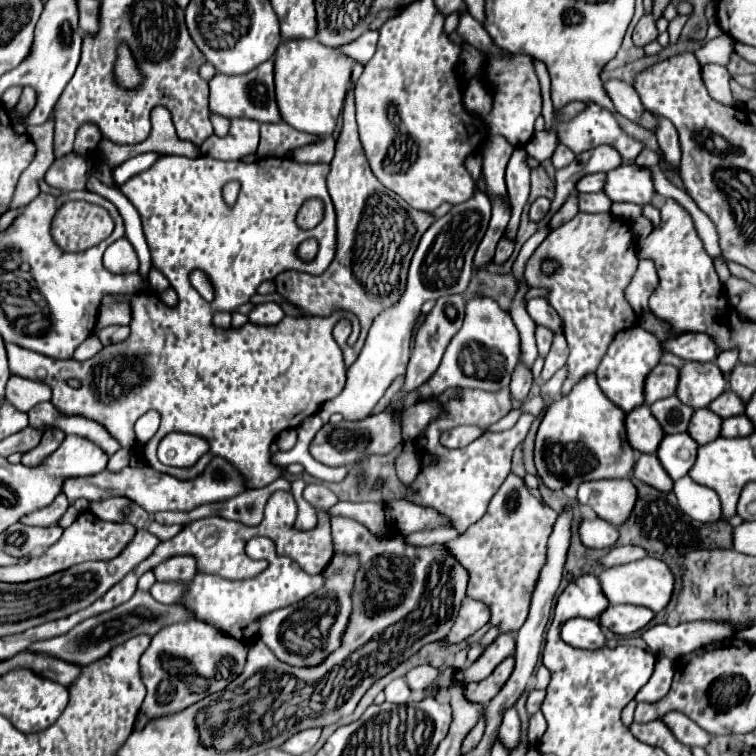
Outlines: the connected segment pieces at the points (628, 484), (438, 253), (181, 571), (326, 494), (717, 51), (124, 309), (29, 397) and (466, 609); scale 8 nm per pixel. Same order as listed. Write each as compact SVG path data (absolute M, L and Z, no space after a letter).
M595 480L581 482L577 492L579 504L591 506L599 518L613 526L625 524L633 504L637 502L637 488L631 480Z
M473 154L467 158L467 170L471 172L475 180L477 192L463 204L453 206L443 218L437 218L429 230L423 234L413 260L409 264L409 274L407 274L407 284L405 292L401 294L401 300L393 304L393 308L385 308L375 320L369 330L369 336L365 340L365 346L359 354L359 358L351 364L347 372L347 386L341 392L341 396L327 400L321 410L317 412L323 422L329 420L333 412L341 412L343 418L347 420L359 420L369 416L377 400L385 394L389 384L399 376L405 374L405 368L411 358L411 340L413 340L413 330L421 314L421 306L427 300L437 300L441 296L451 296L451 294L463 294L471 276L473 276L473 254L479 246L479 240L483 238L487 224L489 224L489 212L491 212L491 202L489 198L479 190L477 182L481 176L481 166L479 166L479 154Z
M174 556L169 558L169 562L163 562L153 569L154 575L159 575L159 579L167 579L167 581L176 581L183 584L185 588L189 588L189 584L193 582L197 568L195 568L195 560L189 556Z
M307 484L305 490L303 490L303 498L311 506L317 506L321 510L327 510L327 508L331 508L337 502L337 496L323 484Z
M713 38L707 42L707 46L695 50L695 56L701 64L709 64L709 62L715 62L715 64L723 64L727 66L729 60L731 60L731 54L735 50L735 40L733 38Z
M113 304L109 308L101 308L97 316L97 328L111 326L111 324L129 324L129 306L127 304Z
M11 376L7 382L7 400L21 412L29 412L39 402L47 402L51 398L51 390L43 382L27 380L21 376Z
M465 598L459 618L455 622L455 626L451 628L451 632L445 636L447 642L459 642L469 638L473 632L477 632L481 626L485 626L489 622L489 608L483 602Z

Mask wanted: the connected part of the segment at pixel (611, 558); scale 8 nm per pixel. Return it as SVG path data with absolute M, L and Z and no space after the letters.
M617 546L617 548L611 548L609 554L603 558L603 564L609 568L609 566L621 566L621 564L629 564L629 562L635 562L635 560L641 560L649 556L645 550L637 548L637 546Z

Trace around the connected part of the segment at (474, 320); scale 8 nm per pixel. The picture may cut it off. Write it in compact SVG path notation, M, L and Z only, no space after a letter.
M473 298L467 308L465 308L465 320L463 320L463 326L461 330L451 338L445 354L443 354L443 360L437 368L437 372L419 388L419 394L423 400L427 398L437 398L441 392L445 392L447 388L455 388L455 386L461 386L461 388L477 388L477 390L485 390L485 392L499 392L501 388L509 388L509 382L511 382L511 376L515 372L515 366L519 362L519 354L521 354L521 348L519 348L519 330L513 322L513 318L509 316L509 312L501 310L491 298Z

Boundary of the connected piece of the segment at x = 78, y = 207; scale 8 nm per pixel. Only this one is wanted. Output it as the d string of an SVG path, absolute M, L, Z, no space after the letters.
M65 202L53 218L53 240L65 252L79 252L108 238L114 222L103 207L91 202Z

